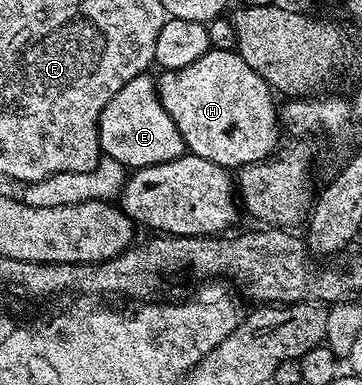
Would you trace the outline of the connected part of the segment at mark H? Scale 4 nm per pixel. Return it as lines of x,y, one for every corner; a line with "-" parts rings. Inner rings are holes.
211,48
205,52
192,66
184,66
181,70
165,70
157,77
158,97
168,110
172,122
176,122
176,130
184,138
187,149
200,158
208,158
208,162
216,162
221,168
237,170
245,164
255,164
265,160
279,147
278,128
280,132
280,108
274,99
275,93
269,84
240,58
237,51

